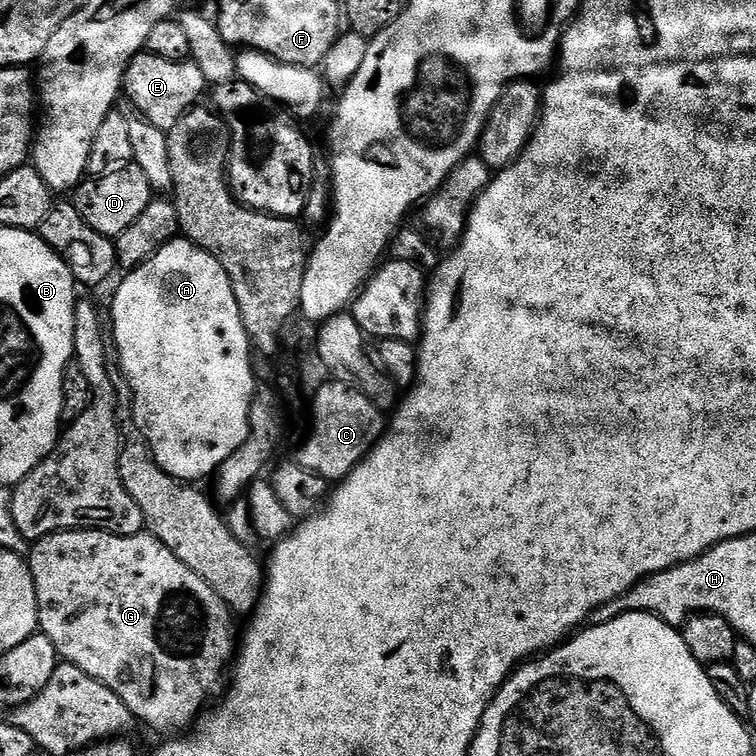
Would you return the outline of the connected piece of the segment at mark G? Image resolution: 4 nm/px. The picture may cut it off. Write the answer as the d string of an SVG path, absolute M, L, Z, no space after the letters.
M73 528L71 530L61 530L35 541L35 543L31 545L26 559L28 562L28 569L32 571L32 577L34 578L34 590L36 591L36 601L38 602L38 618L40 619L38 628L44 637L46 637L46 639L54 646L57 657L65 664L78 666L78 670L82 670L86 674L90 674L90 678L102 682L102 686L110 686L110 690L114 690L114 694L118 694L118 698L122 698L122 702L126 702L129 713L131 713L139 723L141 720L146 727L153 728L156 732L168 732L164 734L180 734L185 730L191 729L201 713L209 707L210 701L208 701L208 699L210 699L216 691L218 691L217 693L221 691L220 675L222 675L223 672L225 675L225 673L229 671L230 661L234 656L234 636L232 640L232 619L234 619L234 616L230 609L224 605L222 598L218 598L214 594L214 590L210 590L210 586L206 586L206 582L202 582L202 578L198 578L198 574L194 574L194 570L190 570L190 566L186 566L186 562L178 562L178 558L174 558L174 554L170 554L170 550L166 550L166 546L162 546L162 542L158 542L158 538L154 538L147 530L134 534L133 536L115 536L109 532L99 532L97 528Z

